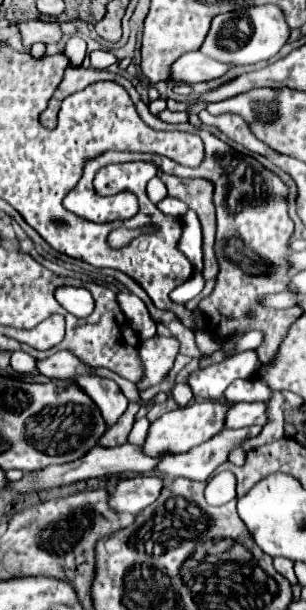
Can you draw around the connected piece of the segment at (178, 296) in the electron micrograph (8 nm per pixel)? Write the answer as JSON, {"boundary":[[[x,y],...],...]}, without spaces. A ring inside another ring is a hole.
{"boundary":[[[194,272],[193,276],[184,284],[178,286],[170,293],[170,298],[177,304],[185,304],[201,293],[205,280],[201,272]]]}

